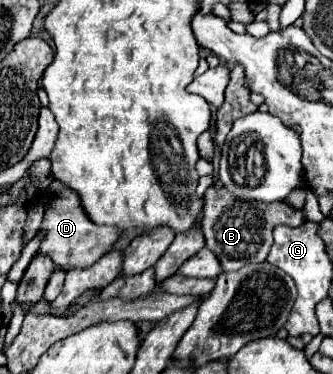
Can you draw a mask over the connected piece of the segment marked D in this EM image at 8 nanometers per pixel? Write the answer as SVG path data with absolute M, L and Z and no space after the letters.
M63 188L45 206L45 216L43 216L39 230L43 232L43 240L39 244L37 254L49 256L53 260L53 264L65 272L69 272L73 268L89 268L117 240L117 230L113 226L99 226L87 218L87 214L81 210L81 200L79 200L77 192L71 192L69 188Z

